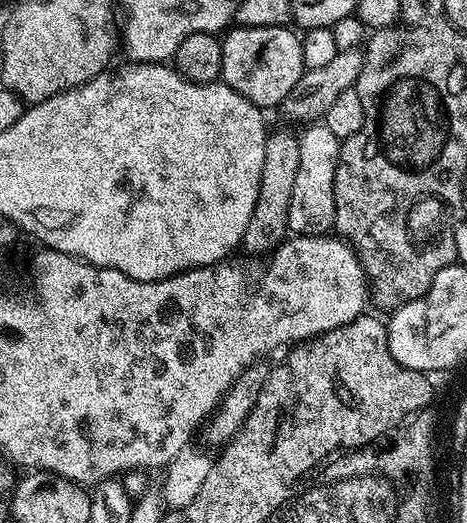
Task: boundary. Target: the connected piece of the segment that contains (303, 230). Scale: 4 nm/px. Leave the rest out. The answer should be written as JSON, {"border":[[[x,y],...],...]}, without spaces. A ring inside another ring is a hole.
{"border":[[[312,122],[305,132],[299,133],[298,174],[294,177],[294,194],[290,198],[288,211],[288,231],[297,236],[322,236],[333,231],[336,222],[336,207],[334,206],[334,186],[336,185],[336,167],[340,165],[340,146],[342,141],[334,138],[330,130],[322,122]]]}

